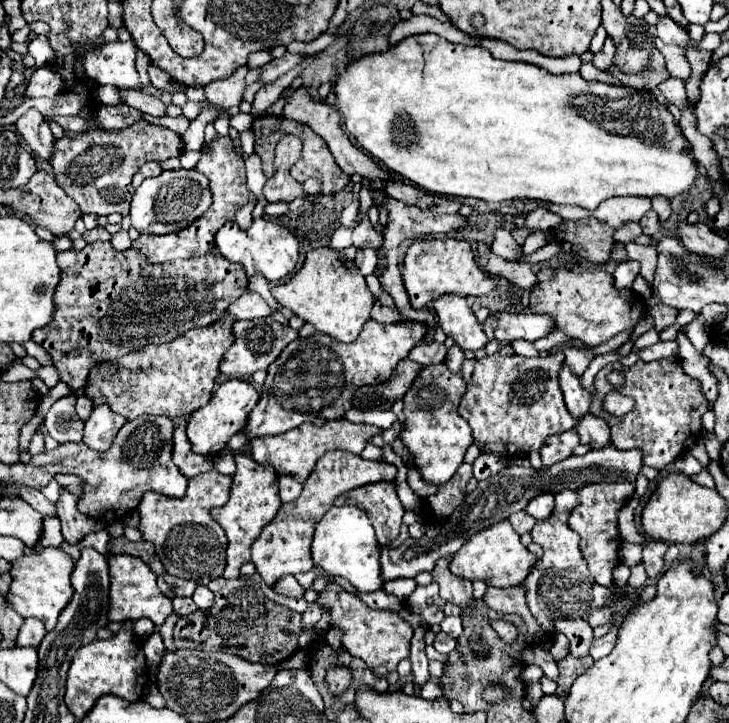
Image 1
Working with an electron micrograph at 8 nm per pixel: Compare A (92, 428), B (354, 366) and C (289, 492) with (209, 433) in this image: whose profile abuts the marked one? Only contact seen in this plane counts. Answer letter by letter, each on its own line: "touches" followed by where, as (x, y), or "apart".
A: apart
B: touches (252, 409)
C: apart

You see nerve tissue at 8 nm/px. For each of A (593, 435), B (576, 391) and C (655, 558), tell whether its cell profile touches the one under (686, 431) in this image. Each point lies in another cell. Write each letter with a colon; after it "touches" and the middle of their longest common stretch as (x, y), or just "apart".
A: touches (606, 424)
B: touches (590, 403)
C: apart

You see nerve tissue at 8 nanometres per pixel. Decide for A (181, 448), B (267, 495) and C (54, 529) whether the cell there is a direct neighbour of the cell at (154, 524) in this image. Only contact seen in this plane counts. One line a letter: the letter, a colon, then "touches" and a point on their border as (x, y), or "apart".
A: touches (200, 473)
B: touches (221, 526)
C: apart

